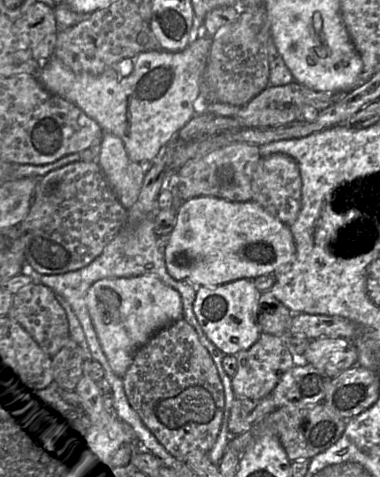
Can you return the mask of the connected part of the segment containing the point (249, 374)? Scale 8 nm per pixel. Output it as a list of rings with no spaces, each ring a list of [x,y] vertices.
[[[263,332],[248,350],[240,351],[234,356],[237,359],[237,371],[231,382],[235,398],[238,399],[258,400],[271,395],[281,377],[297,364],[297,359],[286,344],[286,336]]]

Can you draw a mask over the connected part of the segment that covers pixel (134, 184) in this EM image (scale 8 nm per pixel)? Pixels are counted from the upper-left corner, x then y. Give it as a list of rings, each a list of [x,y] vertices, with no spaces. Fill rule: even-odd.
[[[105,132],[100,147],[97,163],[119,202],[128,210],[139,197],[147,167],[132,161],[123,141],[114,134]]]

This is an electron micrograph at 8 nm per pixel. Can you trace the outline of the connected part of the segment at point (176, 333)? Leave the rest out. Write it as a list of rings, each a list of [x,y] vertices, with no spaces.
[[[184,319],[177,320],[160,329],[148,340],[145,345],[138,349],[138,351],[134,355],[130,367],[122,377],[122,383],[130,406],[139,415],[143,424],[151,431],[151,433],[156,437],[159,443],[170,455],[172,455],[179,461],[184,461],[184,457],[192,451],[201,451],[204,453],[208,453],[212,449],[220,433],[224,416],[224,388],[221,383],[215,363],[212,360],[210,354],[208,353],[207,349],[200,343],[195,329]]]

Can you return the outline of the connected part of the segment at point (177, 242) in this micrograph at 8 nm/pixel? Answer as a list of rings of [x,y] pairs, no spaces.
[[[199,196],[180,206],[175,227],[163,252],[167,271],[175,280],[188,282],[193,286],[217,287],[239,279],[253,280],[275,273],[293,260],[295,250],[289,225],[272,216],[258,203],[230,202],[212,196]]]

